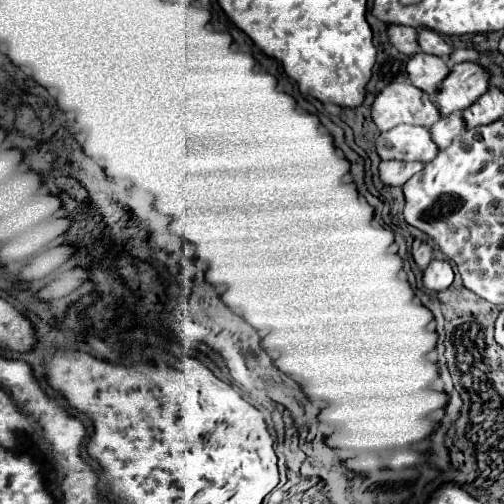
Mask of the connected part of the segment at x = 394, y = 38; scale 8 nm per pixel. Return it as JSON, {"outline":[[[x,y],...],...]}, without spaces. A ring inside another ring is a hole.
{"outline":[[[391,25],[389,27],[389,41],[405,55],[413,57],[419,53],[419,43],[417,43],[417,29],[413,27],[403,27],[403,25]]]}

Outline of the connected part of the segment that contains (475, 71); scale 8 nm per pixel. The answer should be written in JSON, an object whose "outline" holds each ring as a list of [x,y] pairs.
{"outline":[[[457,63],[443,81],[437,105],[443,115],[461,111],[477,101],[489,89],[489,71],[479,63]]]}

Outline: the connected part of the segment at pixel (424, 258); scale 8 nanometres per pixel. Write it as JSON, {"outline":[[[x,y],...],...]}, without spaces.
{"outline":[[[415,239],[413,241],[413,259],[421,269],[425,269],[429,265],[429,261],[433,259],[433,245],[427,241]]]}

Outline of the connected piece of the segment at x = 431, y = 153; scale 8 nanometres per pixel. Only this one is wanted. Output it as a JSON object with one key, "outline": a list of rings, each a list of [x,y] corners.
{"outline":[[[397,125],[377,139],[377,153],[381,159],[423,161],[429,163],[437,157],[439,147],[431,141],[427,127]]]}

